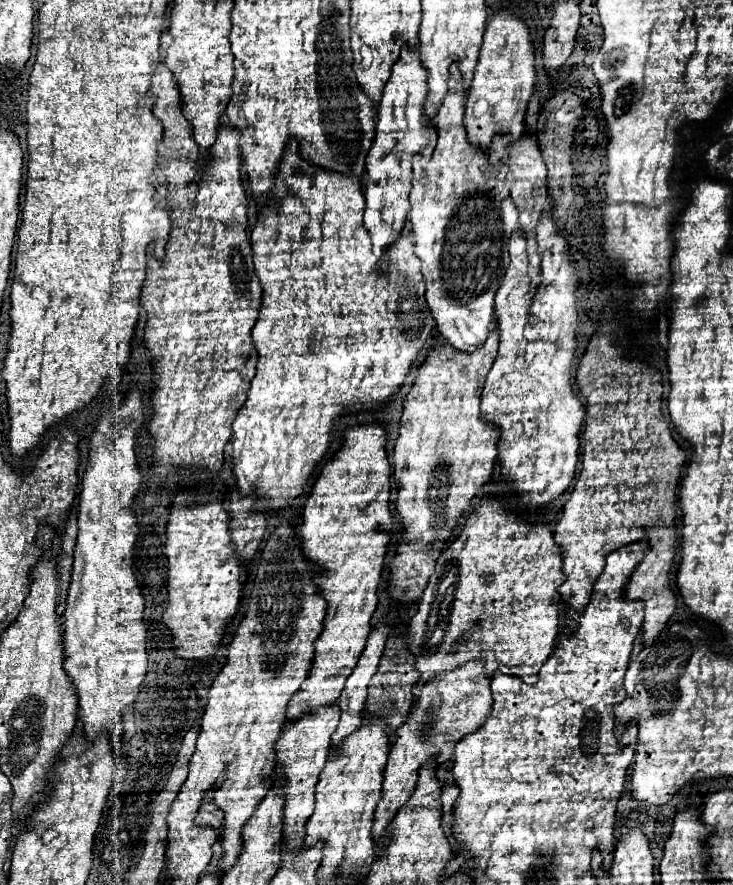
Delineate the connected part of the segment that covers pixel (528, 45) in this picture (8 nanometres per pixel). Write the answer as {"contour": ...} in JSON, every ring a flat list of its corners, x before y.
{"contour":[[498,10,486,26,484,44,480,50,480,58,466,100,464,126,468,128,468,136,472,142,476,142,476,146,486,150,492,142,492,136,498,132,510,132,514,138,520,136,534,80,536,80,536,70,534,70,534,44,530,28,522,18,514,16,512,12]]}

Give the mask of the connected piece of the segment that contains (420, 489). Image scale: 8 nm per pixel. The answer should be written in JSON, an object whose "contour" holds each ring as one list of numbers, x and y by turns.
{"contour":[[496,324,494,330,488,334,486,342,474,352,460,352,444,338,438,338,438,342,428,350,428,356,418,368,416,380,406,394,404,412,400,418,400,436,394,446,394,480,398,488,396,508,402,518,406,540,398,546,398,554,390,564,390,590,394,598,404,604,412,604,420,598,444,542,452,536,452,528,456,526,458,518,470,510,470,500,480,492,480,486,492,474,500,430,492,422,482,420,480,398,484,378,488,374,488,368,492,366,492,360,496,358,498,338,500,330]]}

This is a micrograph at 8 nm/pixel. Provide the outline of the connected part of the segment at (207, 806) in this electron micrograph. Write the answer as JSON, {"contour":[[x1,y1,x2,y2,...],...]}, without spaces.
{"contour":[[210,788,210,790,206,792,204,802,202,802,202,806,200,806,200,810,198,810,198,816,196,816,196,824,200,824,200,826,208,824,208,826,212,826,212,828,218,830,218,828,222,826,224,812,222,812,214,802,212,802,214,792,216,792,216,788]]}

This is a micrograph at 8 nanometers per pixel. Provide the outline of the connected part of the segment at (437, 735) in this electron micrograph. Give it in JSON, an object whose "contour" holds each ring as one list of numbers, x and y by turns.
{"contour":[[470,660,446,672,438,680,420,684,420,696,416,698,416,704,410,708,406,722,394,732,394,744,390,746,388,764,384,770,384,800,380,800,376,808,376,820,372,828,374,840,382,838,390,818,412,796,414,784,418,780,418,768,430,758,434,758,436,764,446,762,452,756,456,742,484,724,488,712,492,712,490,684,491,680,484,676,484,660]]}

